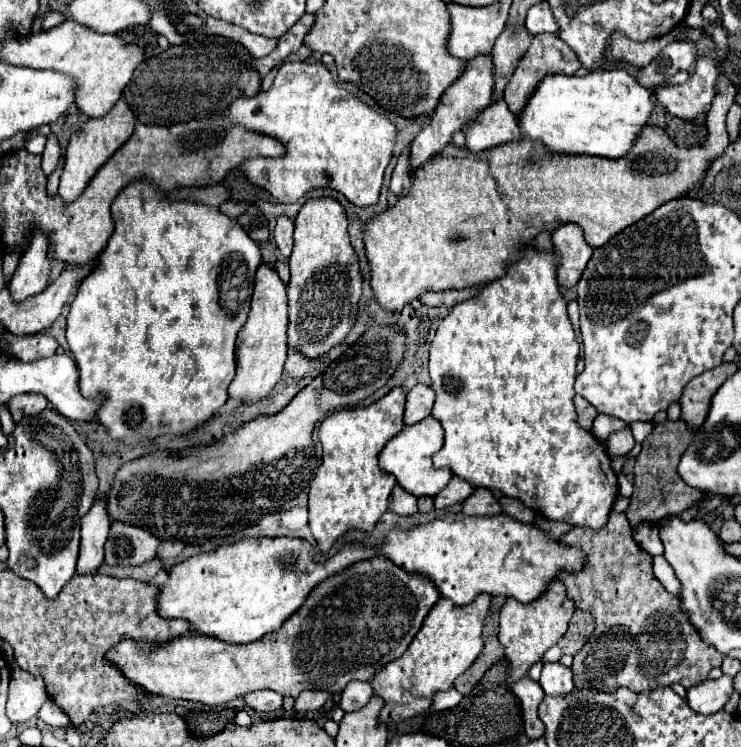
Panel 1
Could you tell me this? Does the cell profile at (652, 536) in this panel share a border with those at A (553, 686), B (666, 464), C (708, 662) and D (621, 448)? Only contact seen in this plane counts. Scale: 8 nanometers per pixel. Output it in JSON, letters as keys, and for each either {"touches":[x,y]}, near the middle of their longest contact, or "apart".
{"A":"apart","B":{"touches":[646,522]},"C":{"touches":[639,544]},"D":"apart"}

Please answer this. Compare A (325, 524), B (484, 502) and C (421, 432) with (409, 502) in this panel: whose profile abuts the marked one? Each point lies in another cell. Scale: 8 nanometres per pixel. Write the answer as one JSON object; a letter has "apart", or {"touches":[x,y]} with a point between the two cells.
{"A":{"touches":[389,496]},"B":"apart","C":{"touches":[407,491]}}

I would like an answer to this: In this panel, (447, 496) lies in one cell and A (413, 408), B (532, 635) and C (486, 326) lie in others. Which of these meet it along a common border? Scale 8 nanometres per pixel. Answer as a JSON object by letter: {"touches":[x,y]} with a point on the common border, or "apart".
{"A":"apart","B":"apart","C":{"touches":[465,480]}}

